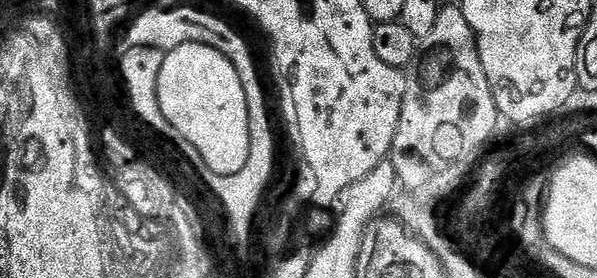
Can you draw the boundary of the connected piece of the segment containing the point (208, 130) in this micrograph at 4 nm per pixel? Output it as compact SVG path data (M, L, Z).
M182 44L164 55L161 75L158 76L158 104L160 114L182 136L186 145L192 147L195 157L204 161L204 170L218 176L234 176L246 168L246 156L250 156L250 116L246 108L246 92L234 64L222 56L213 46Z

